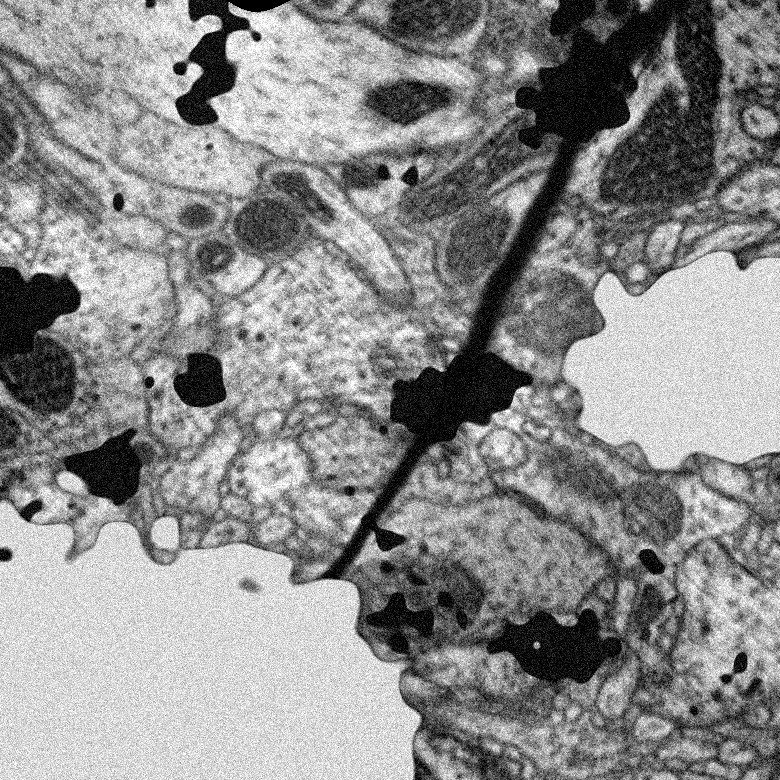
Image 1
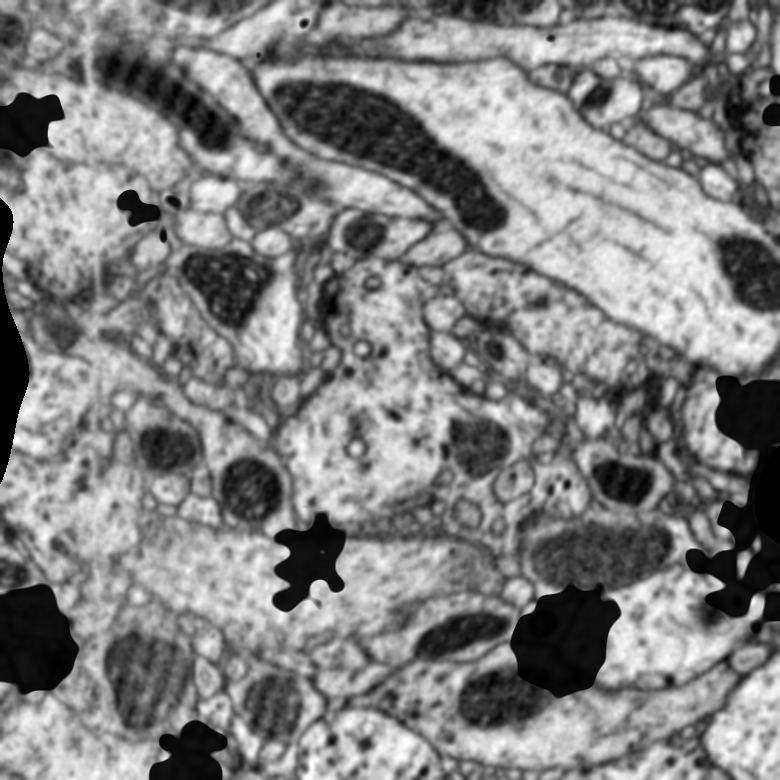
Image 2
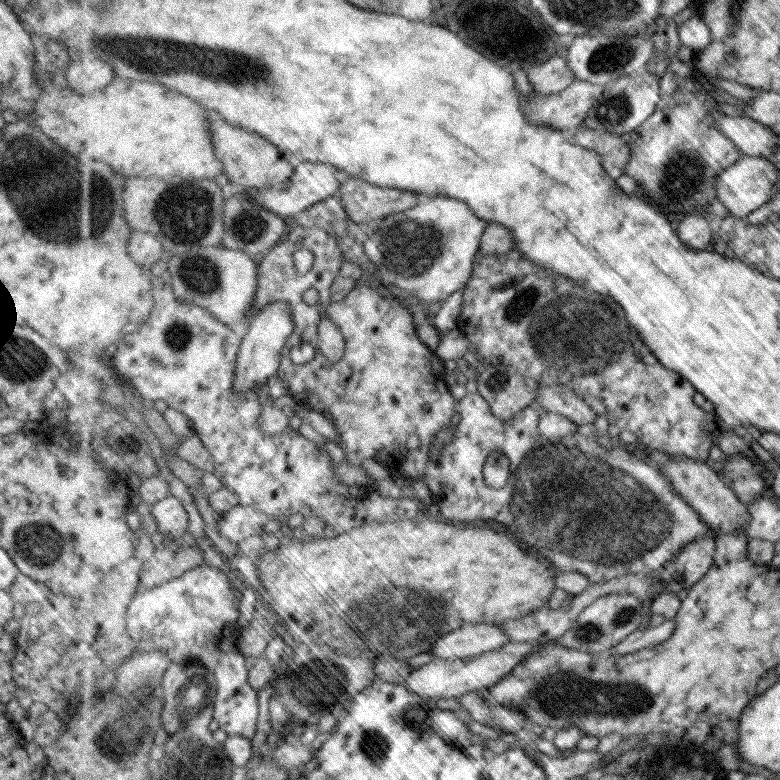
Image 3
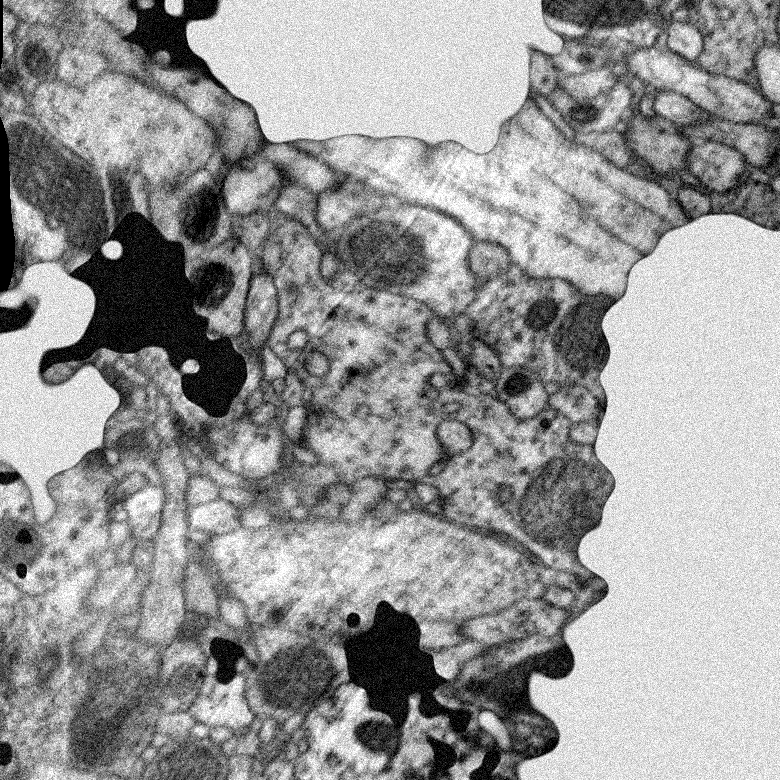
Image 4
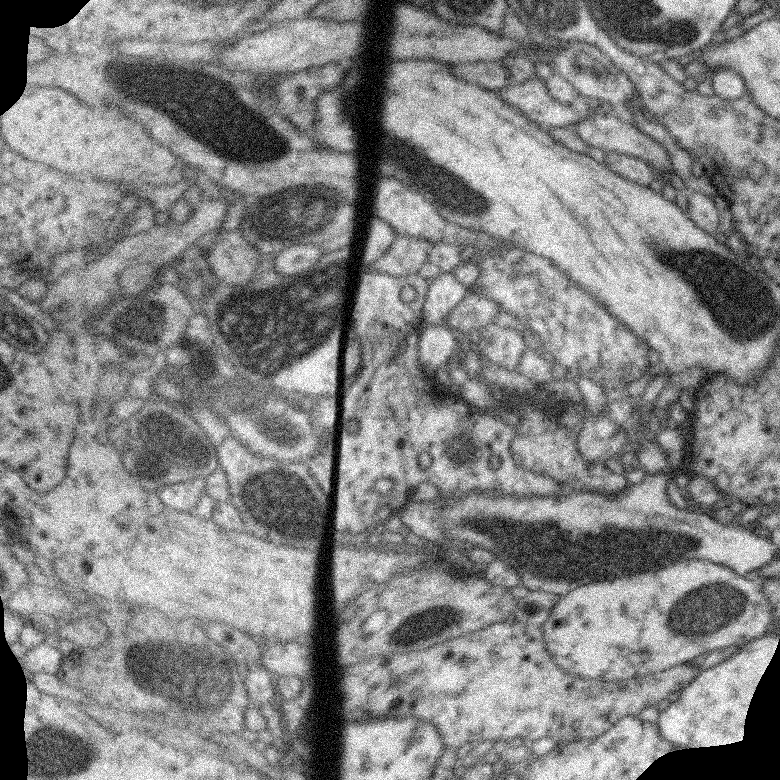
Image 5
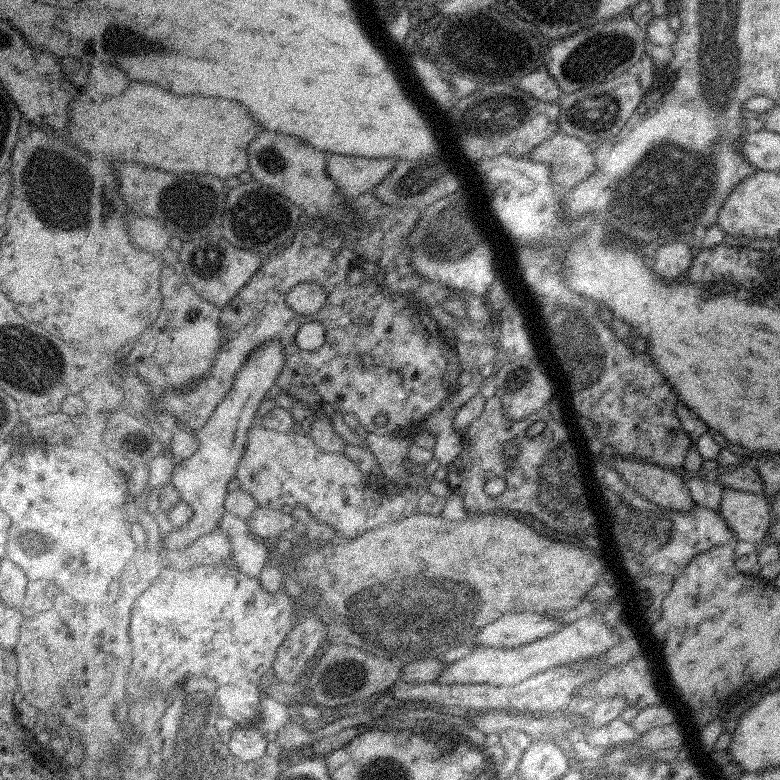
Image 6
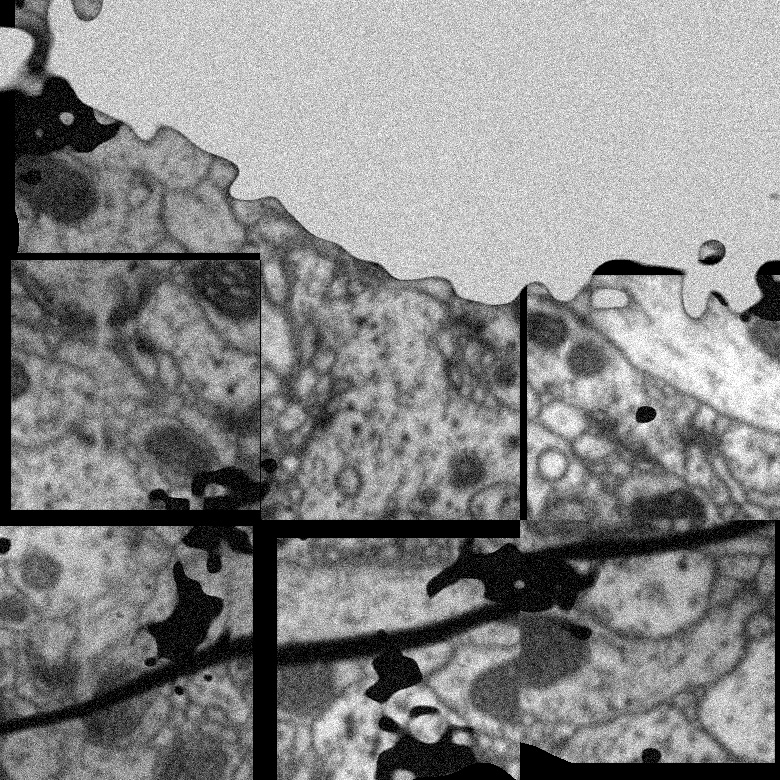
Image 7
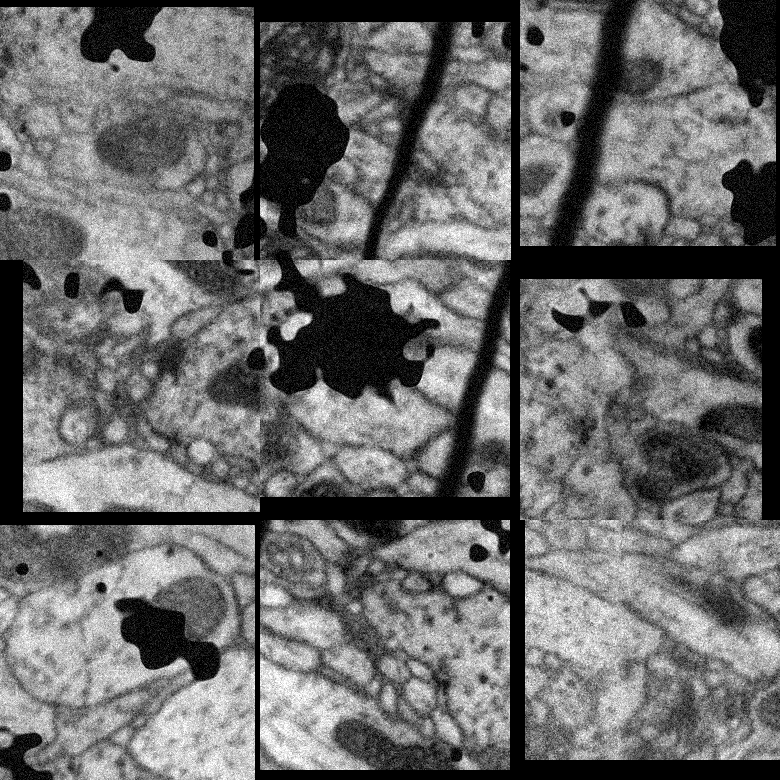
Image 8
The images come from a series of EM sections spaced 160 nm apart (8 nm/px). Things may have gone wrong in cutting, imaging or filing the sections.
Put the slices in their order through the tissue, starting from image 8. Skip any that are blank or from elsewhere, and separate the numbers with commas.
8, 5, 2, 7, 4, 3, 6, 1

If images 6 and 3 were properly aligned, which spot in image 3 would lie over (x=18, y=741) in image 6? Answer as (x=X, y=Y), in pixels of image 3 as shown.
(x=14, y=743)

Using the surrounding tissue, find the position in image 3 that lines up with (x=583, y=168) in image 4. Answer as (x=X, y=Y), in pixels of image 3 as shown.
(x=588, y=170)

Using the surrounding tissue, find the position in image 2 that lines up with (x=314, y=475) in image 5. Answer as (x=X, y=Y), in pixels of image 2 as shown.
(x=294, y=465)

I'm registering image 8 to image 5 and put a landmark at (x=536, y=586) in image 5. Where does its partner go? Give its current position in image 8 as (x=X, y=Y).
(x=9, y=590)

